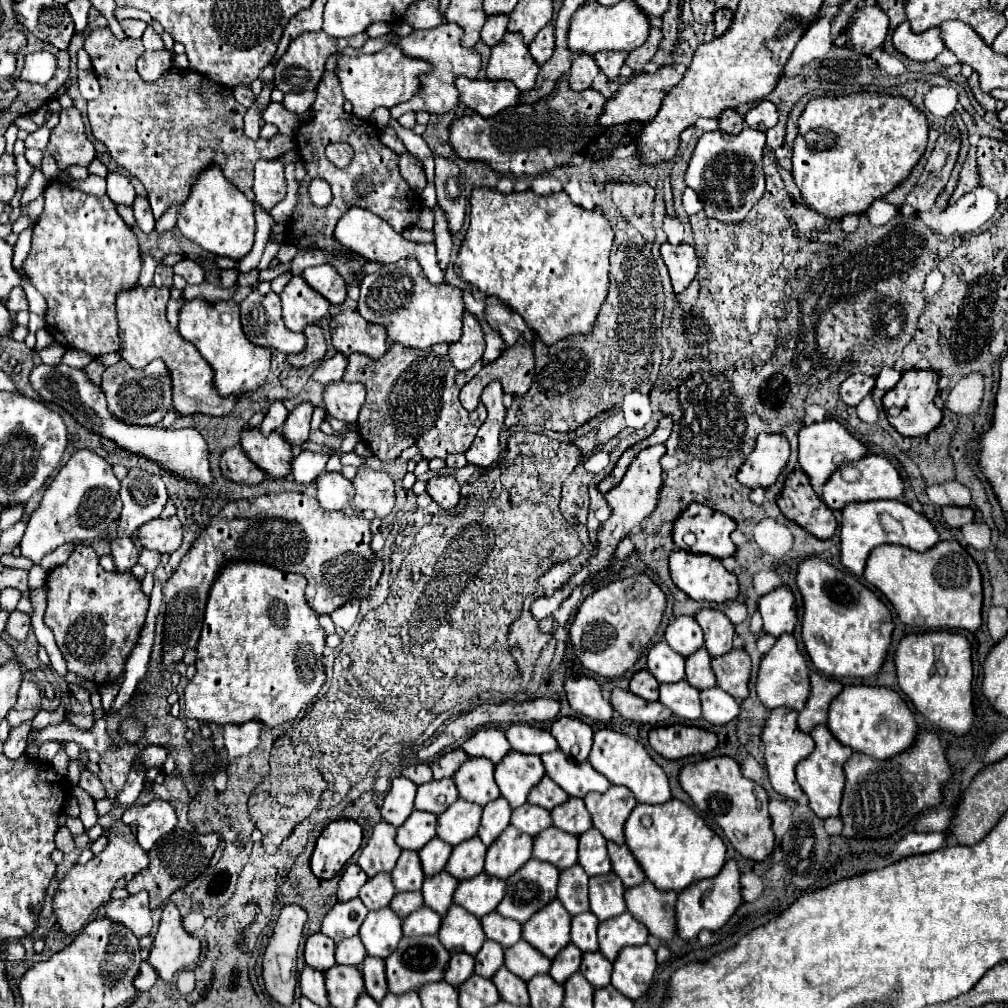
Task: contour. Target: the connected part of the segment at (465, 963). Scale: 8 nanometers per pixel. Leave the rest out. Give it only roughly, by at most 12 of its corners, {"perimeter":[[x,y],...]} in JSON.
{"perimeter":[[454,952],[444,980],[458,988],[474,974],[474,956]]}

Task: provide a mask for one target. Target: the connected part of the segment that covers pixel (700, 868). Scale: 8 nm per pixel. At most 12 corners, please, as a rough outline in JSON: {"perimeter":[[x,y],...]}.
{"perimeter":[[682,800],[636,804],[626,844],[660,890],[714,878],[720,836]]}

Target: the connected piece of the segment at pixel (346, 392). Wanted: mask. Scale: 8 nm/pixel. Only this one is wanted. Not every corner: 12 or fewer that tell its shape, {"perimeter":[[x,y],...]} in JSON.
{"perimeter":[[360,382],[330,384],[326,412],[356,422],[366,388]]}

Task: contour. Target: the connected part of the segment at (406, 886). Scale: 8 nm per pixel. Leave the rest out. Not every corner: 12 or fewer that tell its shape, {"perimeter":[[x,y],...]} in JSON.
{"perimeter":[[403,850],[392,870],[394,886],[422,890],[426,874],[418,852]]}

